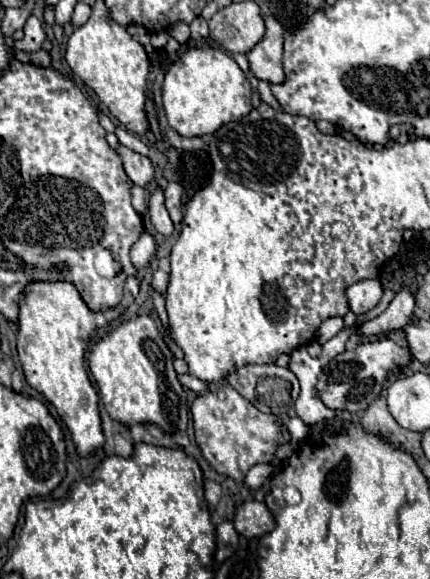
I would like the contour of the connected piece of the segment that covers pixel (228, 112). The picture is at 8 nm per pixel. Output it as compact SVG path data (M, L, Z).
M188 50L166 72L162 82L162 104L168 124L184 138L206 136L222 124L238 120L252 110L252 86L244 72L224 50Z

